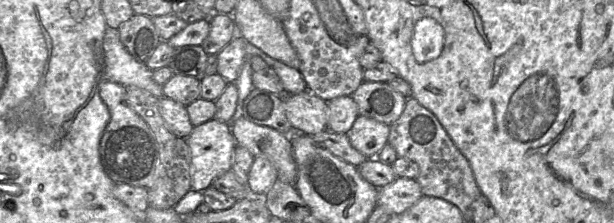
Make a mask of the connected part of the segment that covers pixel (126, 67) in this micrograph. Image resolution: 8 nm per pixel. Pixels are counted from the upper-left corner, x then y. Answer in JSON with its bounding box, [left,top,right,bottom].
[103,27,164,98]

